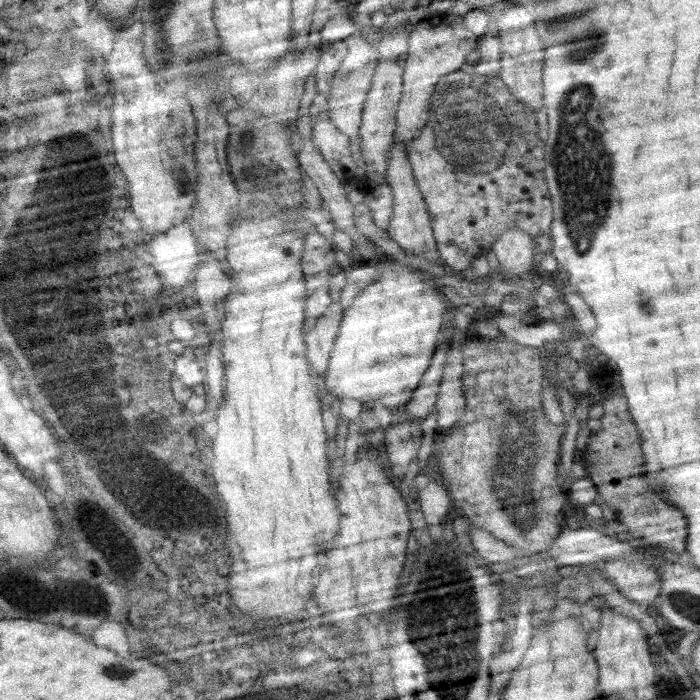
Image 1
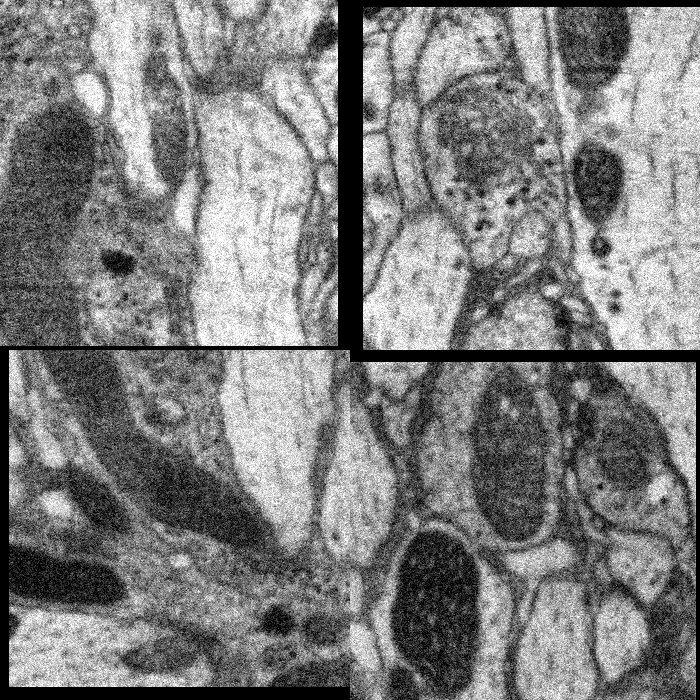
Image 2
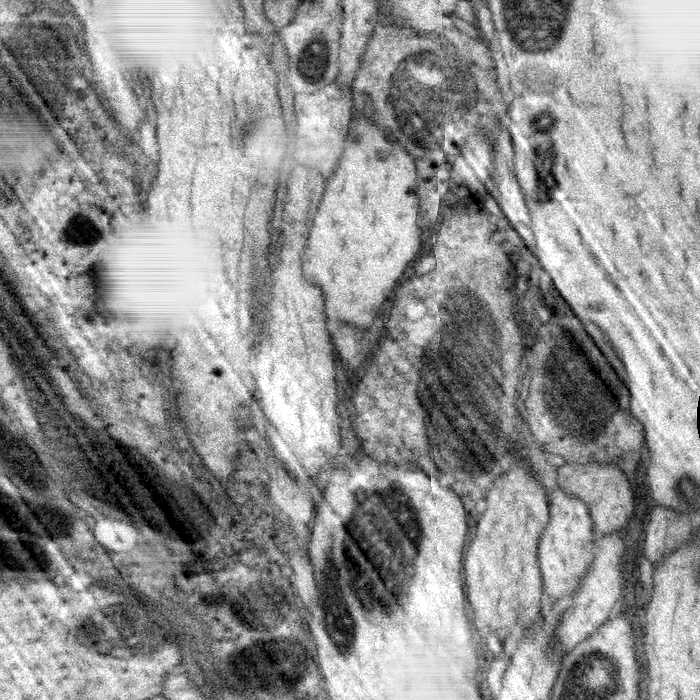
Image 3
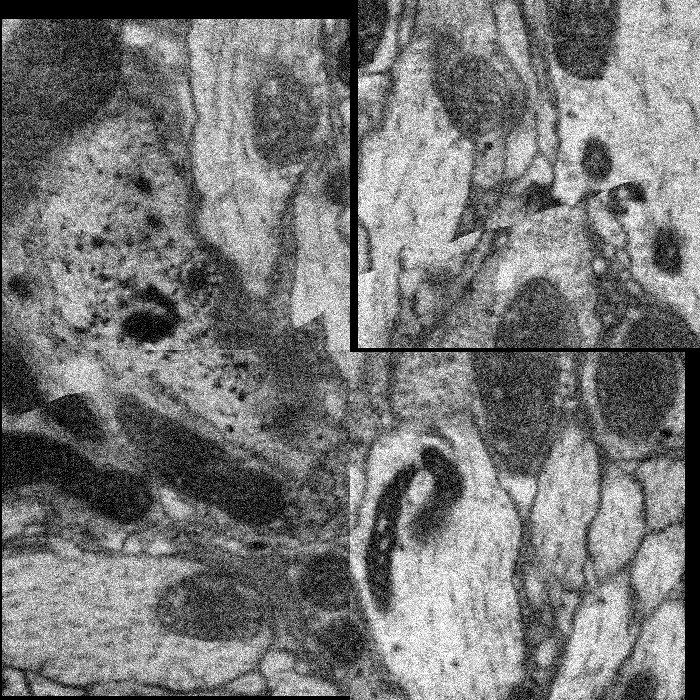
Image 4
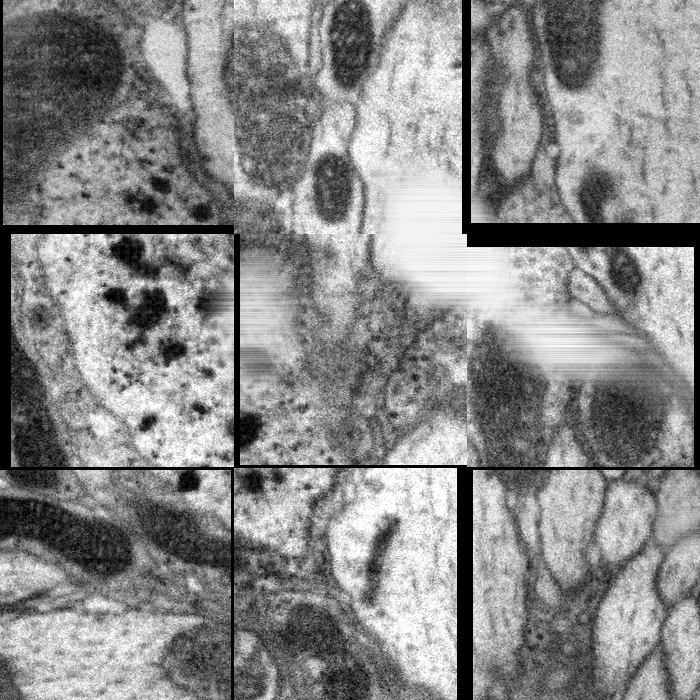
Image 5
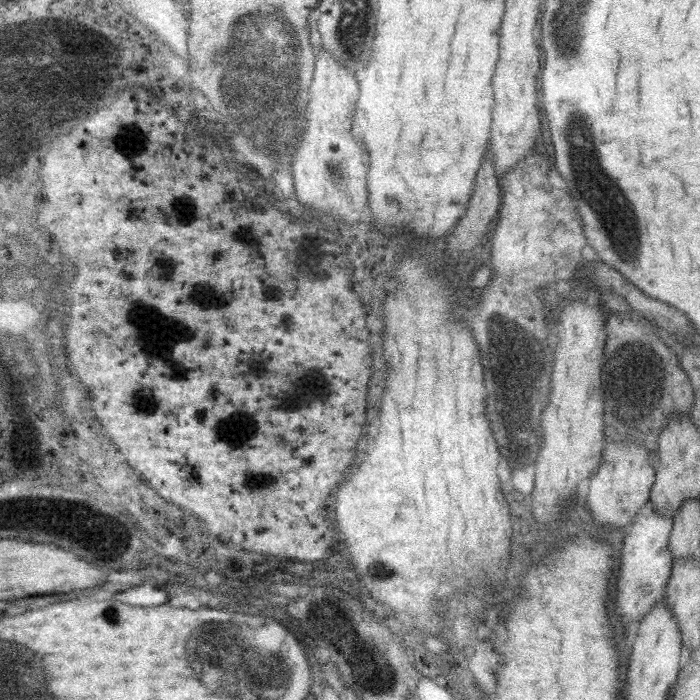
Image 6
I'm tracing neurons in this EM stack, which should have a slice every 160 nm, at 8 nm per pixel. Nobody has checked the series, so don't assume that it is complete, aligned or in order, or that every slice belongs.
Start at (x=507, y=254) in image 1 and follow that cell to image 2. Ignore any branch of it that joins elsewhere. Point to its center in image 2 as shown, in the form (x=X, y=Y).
(x=532, y=238)

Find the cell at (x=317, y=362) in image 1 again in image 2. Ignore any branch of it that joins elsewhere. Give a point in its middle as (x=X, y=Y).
(x=374, y=160)

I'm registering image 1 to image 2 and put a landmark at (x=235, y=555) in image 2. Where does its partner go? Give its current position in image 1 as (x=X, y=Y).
(x=227, y=569)

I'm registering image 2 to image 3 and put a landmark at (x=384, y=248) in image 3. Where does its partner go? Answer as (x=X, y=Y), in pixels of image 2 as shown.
(x=443, y=283)

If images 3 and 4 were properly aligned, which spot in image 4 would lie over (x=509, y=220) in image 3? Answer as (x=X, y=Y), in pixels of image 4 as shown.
(x=586, y=226)

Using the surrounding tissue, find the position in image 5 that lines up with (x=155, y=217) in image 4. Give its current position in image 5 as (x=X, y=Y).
(x=169, y=242)

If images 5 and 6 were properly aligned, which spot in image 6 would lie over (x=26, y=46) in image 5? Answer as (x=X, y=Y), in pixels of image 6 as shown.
(x=24, y=55)

